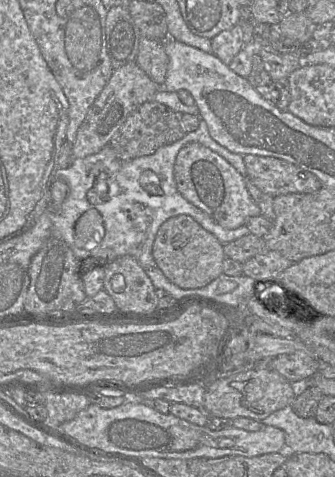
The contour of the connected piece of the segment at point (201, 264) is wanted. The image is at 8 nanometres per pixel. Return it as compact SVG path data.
M189 215L166 220L159 228L153 243L153 257L164 275L183 289L202 288L223 273L223 245Z

